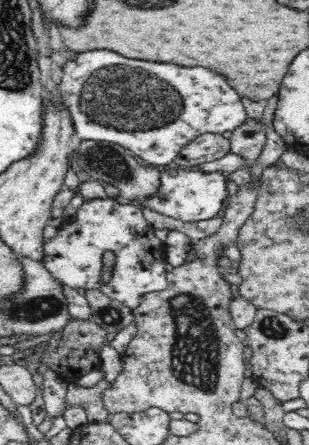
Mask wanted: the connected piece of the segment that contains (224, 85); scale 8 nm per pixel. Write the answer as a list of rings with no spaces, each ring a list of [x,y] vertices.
[[[87,50],[76,53],[62,67],[59,96],[70,113],[75,133],[81,140],[120,144],[150,166],[164,167],[180,150],[204,133],[222,134],[243,125],[248,118],[241,96],[220,74],[202,66],[178,66],[168,62],[144,62],[124,58],[112,50]]]

